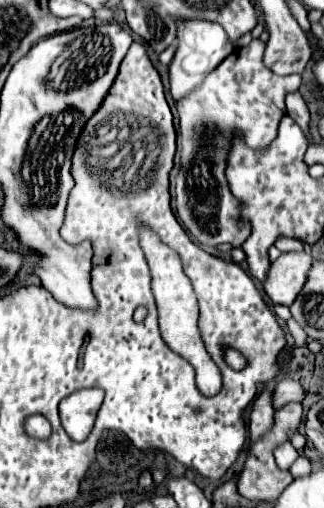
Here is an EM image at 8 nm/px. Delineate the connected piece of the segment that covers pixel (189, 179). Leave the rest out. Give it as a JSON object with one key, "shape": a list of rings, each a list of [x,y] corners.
{"shape":[[[253,39],[251,45],[235,49],[215,71],[211,71],[205,81],[195,87],[187,97],[177,101],[177,113],[179,113],[179,129],[181,129],[181,169],[175,179],[175,203],[177,203],[177,215],[183,221],[183,225],[191,231],[191,235],[207,245],[217,247],[219,243],[231,243],[233,247],[241,247],[247,237],[251,235],[251,223],[241,217],[241,201],[231,193],[229,181],[225,177],[229,151],[233,145],[233,139],[239,135],[247,147],[255,151],[265,151],[273,139],[277,137],[277,125],[281,117],[285,115],[285,95],[291,91],[297,91],[301,85],[301,75],[275,75],[271,69],[263,65],[263,53],[265,43],[259,39]]]}

